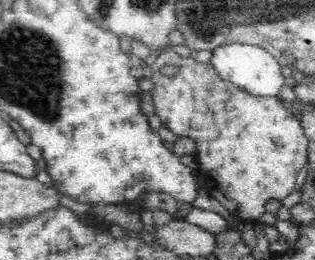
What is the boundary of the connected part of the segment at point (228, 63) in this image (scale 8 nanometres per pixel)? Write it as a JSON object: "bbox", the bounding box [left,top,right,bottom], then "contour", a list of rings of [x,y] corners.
{"bbox":[210,43,288,97],"contour":[[[235,43],[220,46],[212,53],[210,64],[224,81],[256,97],[279,97],[288,72],[264,48]]]}

